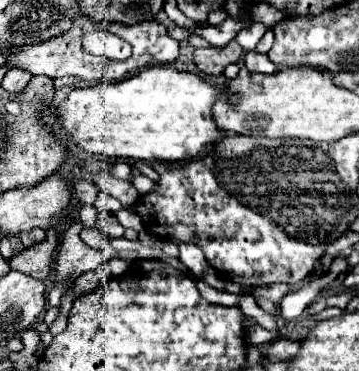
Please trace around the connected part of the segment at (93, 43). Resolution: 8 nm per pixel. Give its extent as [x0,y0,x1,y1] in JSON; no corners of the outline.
[83,31,131,59]

